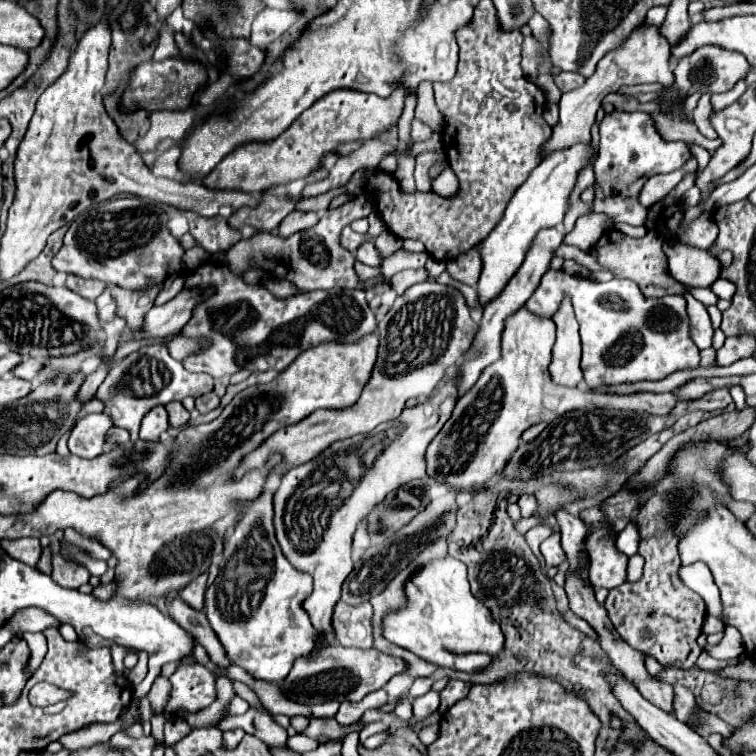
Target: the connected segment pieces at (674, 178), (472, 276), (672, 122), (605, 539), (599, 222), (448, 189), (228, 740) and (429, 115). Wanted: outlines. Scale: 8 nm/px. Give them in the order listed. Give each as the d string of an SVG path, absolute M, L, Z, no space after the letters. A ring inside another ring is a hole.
M691 158L681 170L675 170L675 172L671 172L671 174L655 174L655 176L651 176L651 178L645 182L645 186L643 186L641 194L639 194L639 202L641 202L645 208L649 208L651 204L655 204L655 202L661 200L663 196L667 196L667 192L671 192L671 188L675 188L677 182L681 182L681 178L683 178L687 172L695 172L695 170L697 170L697 160Z
M471 248L469 252L465 252L463 256L457 256L455 260L447 262L447 272L469 286L477 286L479 280L479 272L481 272L481 256L479 256L479 248Z
M657 114L655 116L655 126L659 128L661 136L665 140L683 140L683 142L695 142L699 146L703 146L705 150L709 150L709 154L713 154L719 146L723 146L723 142L719 138L715 140L707 140L705 136L701 136L695 128L695 124L687 124L687 122L681 122L677 114L673 116L661 116Z
M599 506L589 508L581 514L581 518L591 528L591 536L587 542L587 550L591 554L591 582L597 588L615 588L625 582L627 556L615 550L615 536L611 536L607 524L603 522L603 514Z
M591 212L587 216L581 216L577 220L575 230L565 236L565 244L579 244L579 248L589 250L599 240L599 236L603 234L603 228L607 224L615 224L615 220L609 218L607 214Z
M445 166L433 180L431 180L431 188L435 194L439 196L453 196L455 190L459 188L457 178L453 176L453 170L449 166Z
M241 728L229 730L229 732L223 732L223 742L225 742L227 748L235 748L241 742L243 736L245 736L245 730L241 730Z
M423 82L417 88L417 106L415 106L415 118L427 122L427 126L435 132L441 132L443 128L443 116L437 110L435 98L433 98L433 86Z

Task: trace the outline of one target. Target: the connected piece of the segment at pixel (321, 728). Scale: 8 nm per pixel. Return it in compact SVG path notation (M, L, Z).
M311 718L307 728L303 730L303 734L307 738L319 740L319 738L343 738L347 732L351 730L361 730L361 724L353 724L353 726L339 726L335 718Z

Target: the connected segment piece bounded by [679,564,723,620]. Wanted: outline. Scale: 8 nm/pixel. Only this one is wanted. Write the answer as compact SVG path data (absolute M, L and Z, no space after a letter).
M689 564L689 566L681 566L679 570L681 580L695 590L707 604L707 614L715 616L717 620L723 620L723 608L721 608L721 598L719 598L719 590L713 582L711 570L707 566L697 566L697 564Z

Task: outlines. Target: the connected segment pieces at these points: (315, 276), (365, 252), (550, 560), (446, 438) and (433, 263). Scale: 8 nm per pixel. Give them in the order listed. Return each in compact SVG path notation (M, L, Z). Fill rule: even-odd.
M359 194L357 200L353 200L351 204L347 202L335 210L327 210L327 214L319 220L319 224L315 224L313 228L307 228L303 232L295 232L295 236L283 238L275 232L255 232L251 238L239 240L233 248L227 250L229 270L233 274L241 274L249 266L259 266L263 270L273 272L273 276L277 276L277 278L287 278L299 290L305 290L305 292L317 290L317 288L329 290L335 286L357 288L359 278L353 270L355 258L351 256L351 252L347 252L339 246L339 232L341 232L341 228L349 226L353 220L365 218L371 212L373 212L371 200L365 194Z
M365 242L359 246L357 250L357 258L367 264L367 266L373 266L373 268L381 268L383 264L383 256L379 254L379 250L375 248L375 242Z
M553 532L543 544L541 544L541 554L547 562L547 566L561 566L565 562L565 552L561 546L561 534Z
M525 308L515 312L503 332L501 340L501 360L489 364L477 384L463 396L463 400L457 402L451 418L445 422L443 430L433 438L433 442L427 448L427 474L445 480L451 488L459 490L469 484L485 484L493 474L497 474L509 460L509 456L517 450L519 446L519 436L533 424L539 422L551 422L559 418L561 414L577 408L585 408L587 402L599 408L615 408L615 410L645 410L651 414L667 414L677 398L673 392L665 394L653 394L653 392L635 392L635 394L609 394L609 392L593 392L593 390L581 390L581 388L561 388L555 386L549 378L549 362L551 362L551 348L555 344L555 324L549 318L537 318Z
M430 257L426 262L425 268L427 269L431 280L435 280L446 269L444 261L435 260L433 257Z

